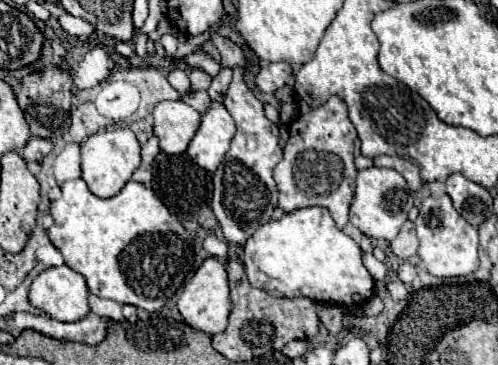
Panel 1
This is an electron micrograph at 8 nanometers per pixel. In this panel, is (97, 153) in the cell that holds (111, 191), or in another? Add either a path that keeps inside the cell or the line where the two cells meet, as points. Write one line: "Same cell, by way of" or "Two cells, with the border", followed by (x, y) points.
Same cell, by way of (110, 179)

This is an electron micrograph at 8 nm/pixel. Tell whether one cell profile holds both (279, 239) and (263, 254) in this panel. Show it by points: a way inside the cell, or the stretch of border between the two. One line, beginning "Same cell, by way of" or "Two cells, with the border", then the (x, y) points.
Same cell, by way of (269, 246)

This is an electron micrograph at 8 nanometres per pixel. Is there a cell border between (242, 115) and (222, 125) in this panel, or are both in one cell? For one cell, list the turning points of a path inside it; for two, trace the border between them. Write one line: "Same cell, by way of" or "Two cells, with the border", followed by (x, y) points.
Two cells, with the border (211, 176), (224, 161), (224, 154), (229, 150), (236, 131), (235, 122), (232, 120), (231, 114), (227, 111), (224, 103)

